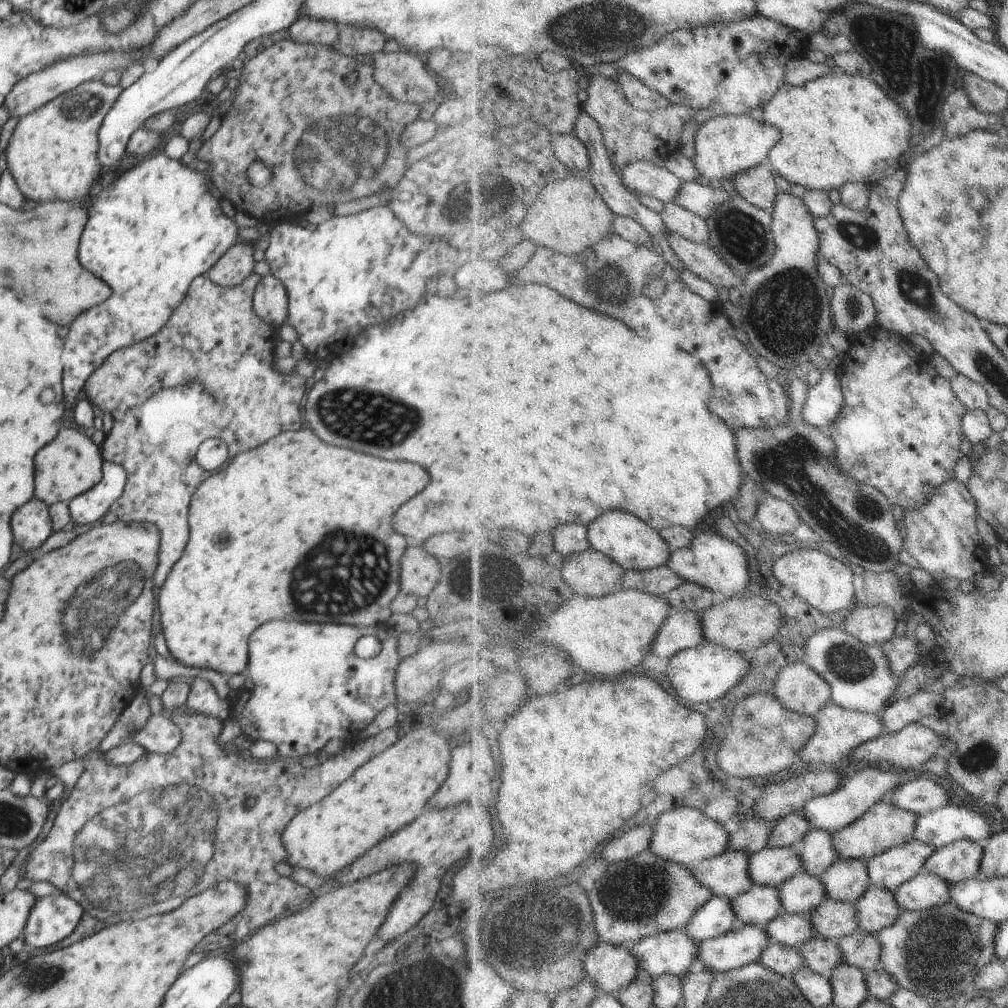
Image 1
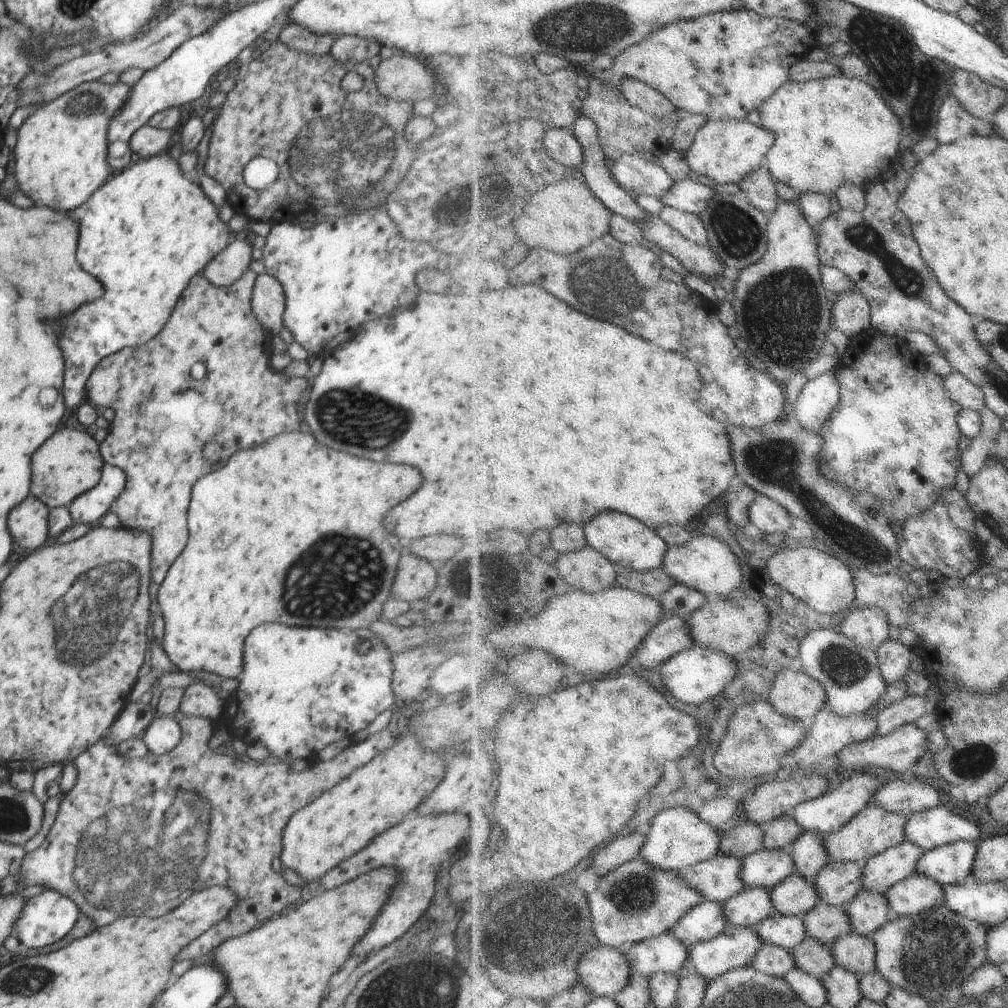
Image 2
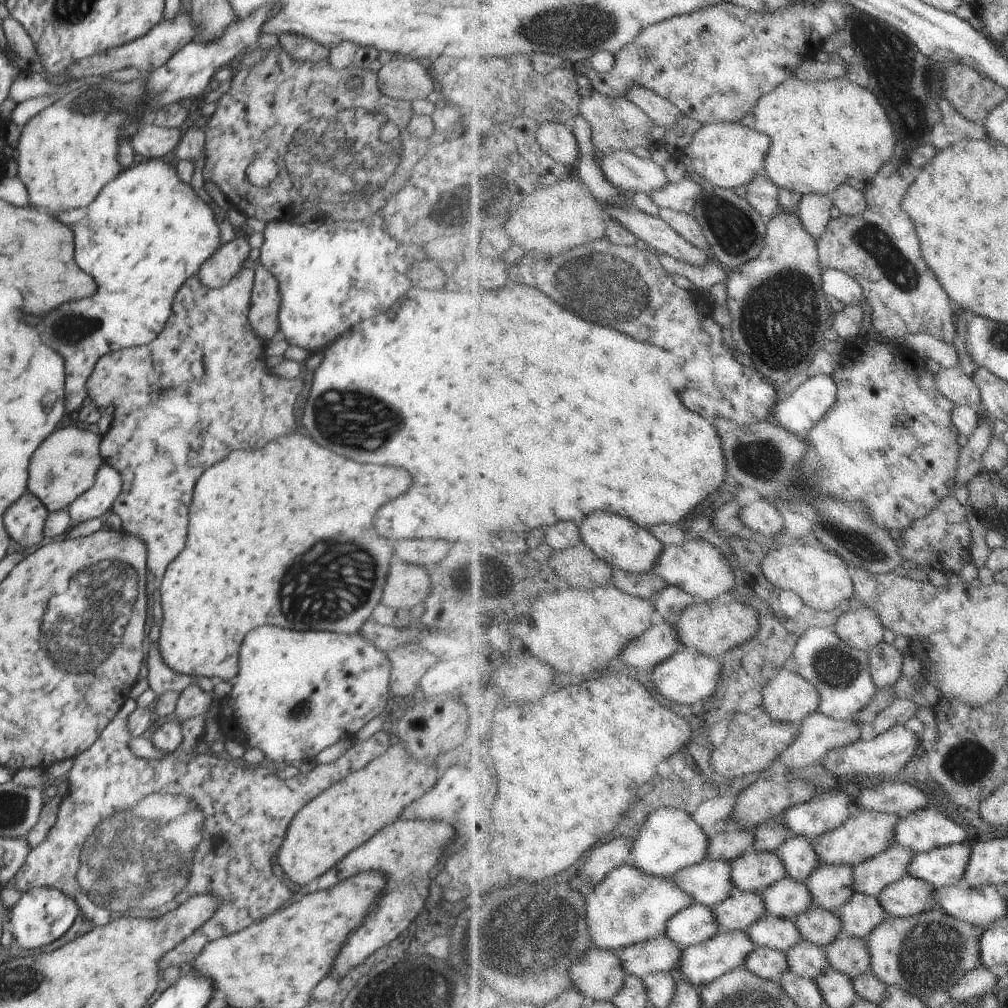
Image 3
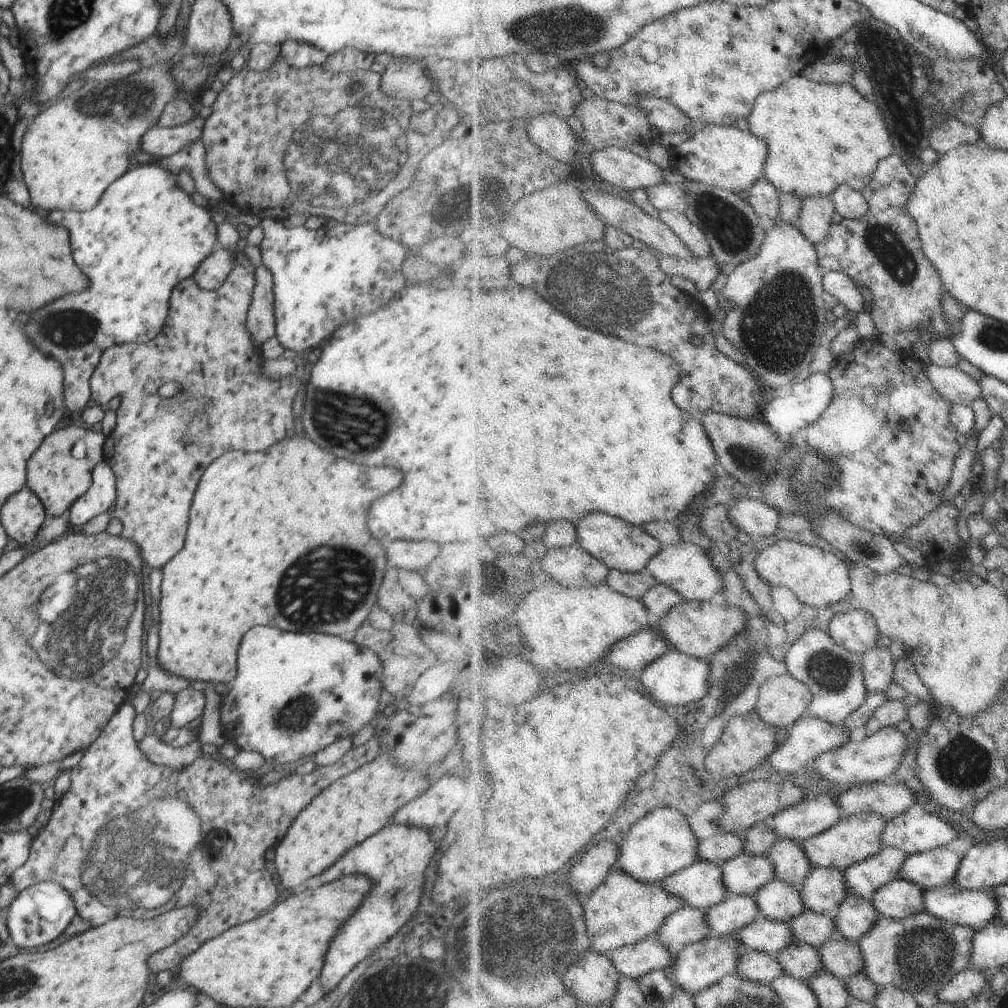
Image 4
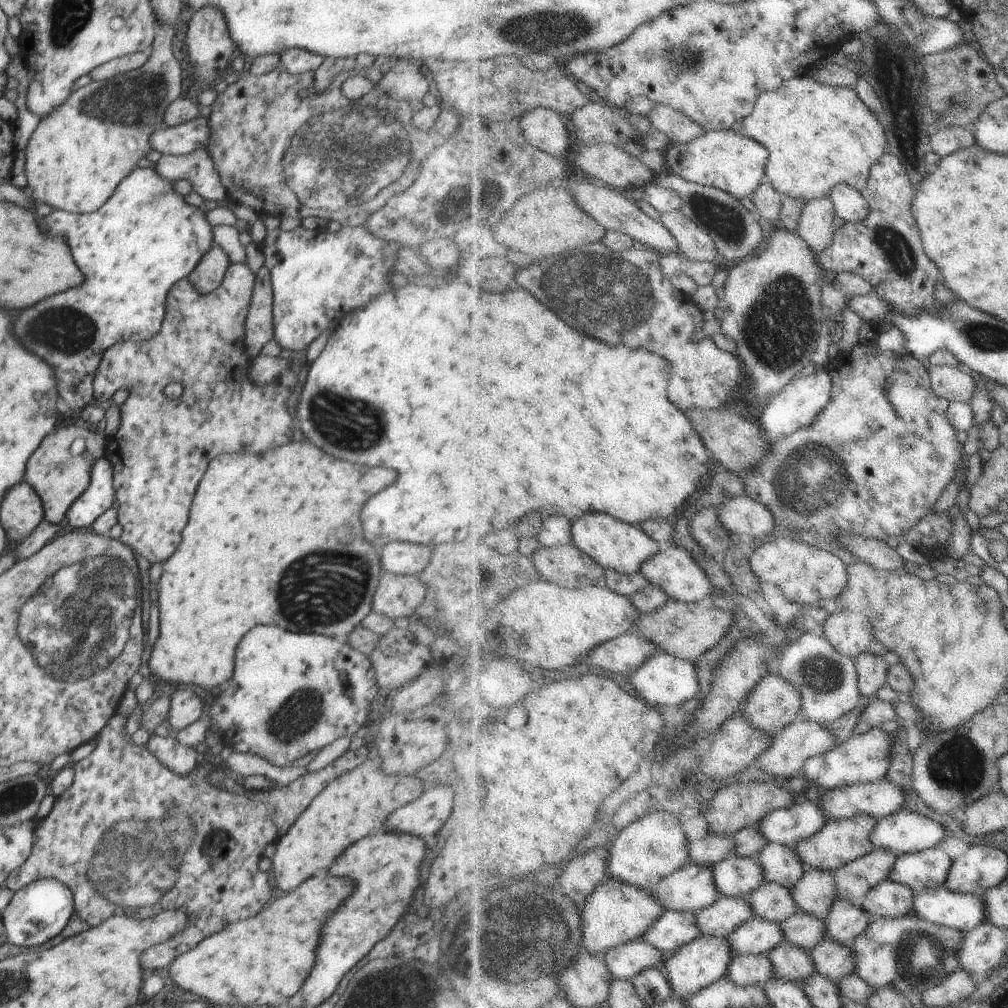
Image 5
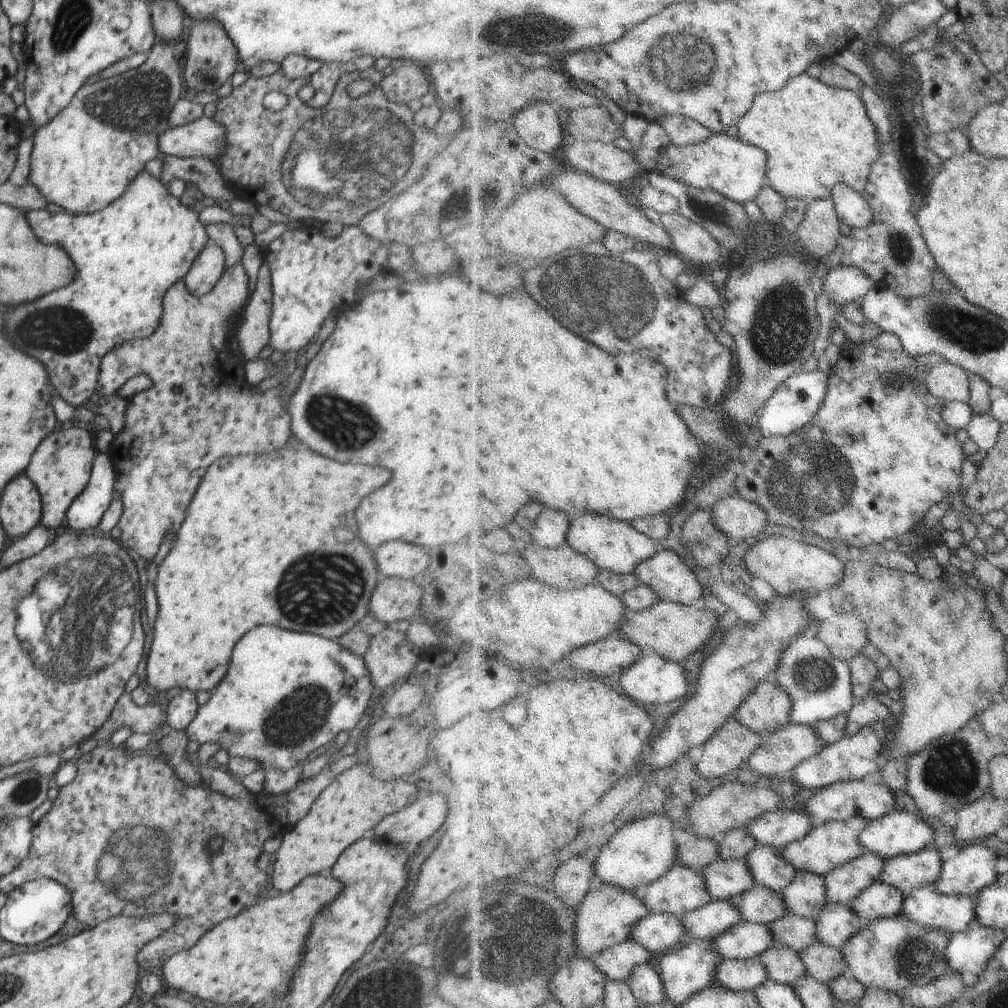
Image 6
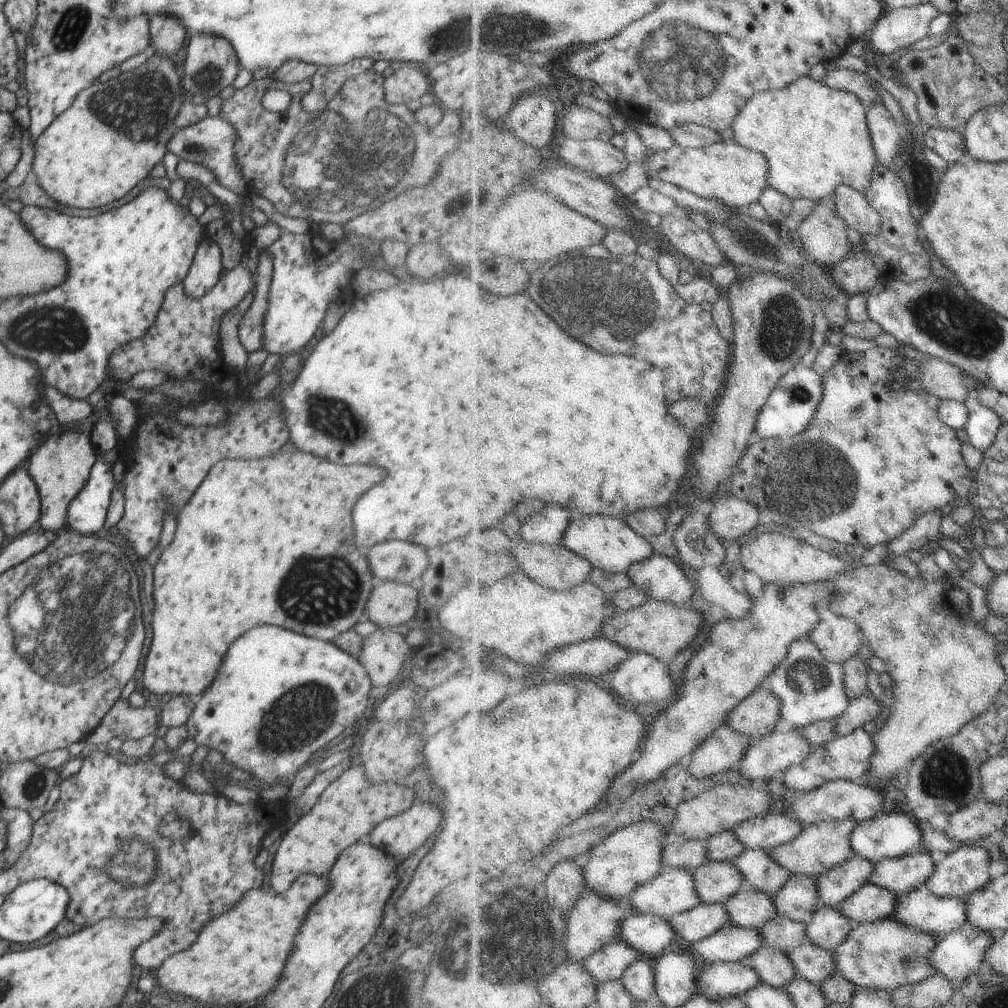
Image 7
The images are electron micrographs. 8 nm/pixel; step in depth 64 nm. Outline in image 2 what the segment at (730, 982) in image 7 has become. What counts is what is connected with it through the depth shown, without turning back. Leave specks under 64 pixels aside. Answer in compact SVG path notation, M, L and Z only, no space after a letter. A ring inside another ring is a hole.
M776 944L765 945L753 964L760 972L766 972L778 978L788 976L790 972L798 968L794 950L788 950Z

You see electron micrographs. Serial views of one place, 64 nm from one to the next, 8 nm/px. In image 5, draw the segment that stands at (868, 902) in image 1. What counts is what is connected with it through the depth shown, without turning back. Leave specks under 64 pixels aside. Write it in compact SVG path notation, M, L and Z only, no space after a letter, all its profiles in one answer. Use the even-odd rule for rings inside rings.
M838 900L833 910L826 914L827 938L846 947L854 947L858 936L869 930L873 920L861 903Z

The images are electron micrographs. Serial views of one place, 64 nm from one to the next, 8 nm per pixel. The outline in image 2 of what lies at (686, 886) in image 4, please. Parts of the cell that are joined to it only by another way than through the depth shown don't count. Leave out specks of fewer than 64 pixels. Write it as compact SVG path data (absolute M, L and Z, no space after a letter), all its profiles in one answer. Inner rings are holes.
M722 856L695 864L683 871L683 876L698 892L706 896L706 901L728 902L735 896L741 895L748 889L746 880L742 880L742 872L745 871L745 860L738 856Z

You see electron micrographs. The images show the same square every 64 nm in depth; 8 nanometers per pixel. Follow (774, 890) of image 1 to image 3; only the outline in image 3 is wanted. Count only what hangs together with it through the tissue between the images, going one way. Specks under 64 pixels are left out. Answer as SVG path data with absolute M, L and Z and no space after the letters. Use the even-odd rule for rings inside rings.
M737 892L725 903L715 906L720 922L720 932L749 931L759 920L769 914L766 898L760 892Z

